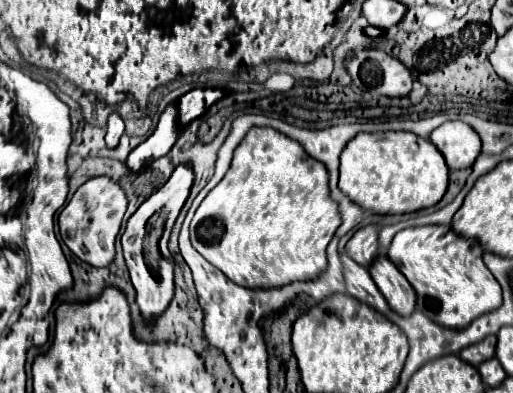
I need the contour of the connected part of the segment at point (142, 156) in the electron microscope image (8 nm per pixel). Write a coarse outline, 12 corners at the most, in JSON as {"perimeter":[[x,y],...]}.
{"perimeter":[[176,105],[124,161],[130,173],[166,155],[180,135]]}

